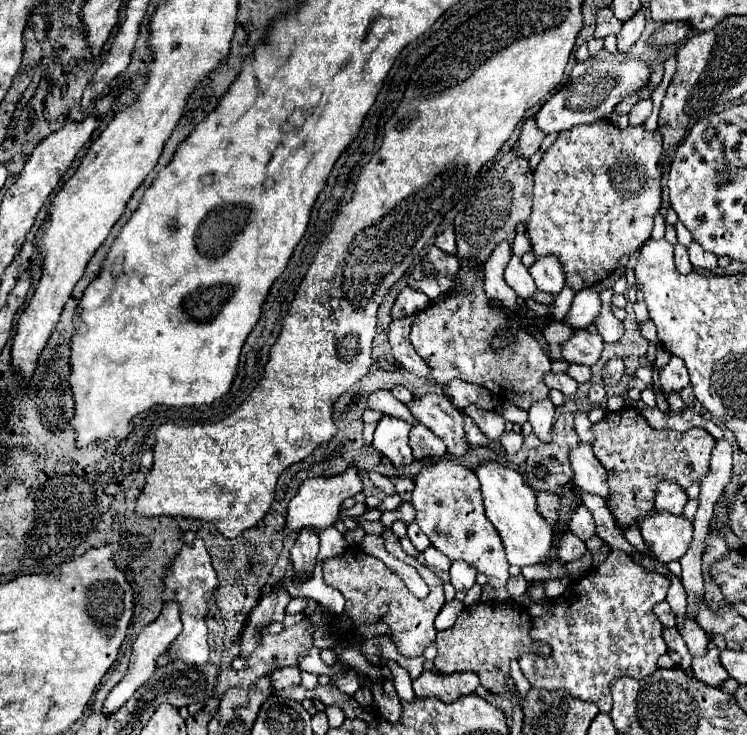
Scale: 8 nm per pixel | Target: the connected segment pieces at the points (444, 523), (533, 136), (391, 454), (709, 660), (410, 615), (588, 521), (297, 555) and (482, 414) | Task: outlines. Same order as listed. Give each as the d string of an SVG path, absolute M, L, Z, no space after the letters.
M440 460L432 466L424 466L414 478L410 504L416 508L416 524L430 538L436 550L446 554L450 560L462 560L476 572L486 574L488 584L496 592L496 602L512 600L506 590L506 582L510 578L510 564L506 562L502 538L484 516L480 484L470 468L454 460Z
M528 118L524 120L522 124L522 134L520 134L520 140L518 140L518 154L524 156L524 158L530 158L538 148L540 148L540 142L544 140L544 132L536 126L536 120L534 118Z
M384 414L378 422L376 422L376 432L374 432L374 442L372 446L382 452L386 458L390 458L394 462L396 468L406 466L414 460L410 446L408 446L408 432L410 432L412 424Z
M710 642L708 644L708 654L702 656L702 658L692 660L694 676L700 682L704 682L708 686L716 686L716 688L720 688L728 680L728 672L718 664L718 656L720 656L720 650L716 650L716 646Z
M386 528L382 534L384 538L384 546L390 554L396 554L398 560L406 560L408 564L412 564L418 574L422 576L422 580L428 584L430 594L424 600L414 598L408 588L404 586L404 582L390 570L384 566L382 560L366 554L360 548L350 548L340 556L328 558L322 564L322 572L324 572L324 582L336 590L342 592L342 596L346 598L346 620L350 622L350 626L356 630L362 624L388 624L390 632L388 636L392 638L392 642L396 644L398 652L402 656L414 658L418 654L422 654L436 638L436 628L434 628L434 618L438 616L440 608L444 606L444 590L442 590L442 580L426 566L422 566L416 558L410 558L402 552L398 536Z
M578 506L578 508L576 508L576 512L574 512L574 516L572 516L572 520L570 520L568 526L570 526L570 530L572 530L574 534L578 534L580 540L584 540L584 542L596 532L594 520L592 520L590 512L586 510L586 506Z
M302 528L296 544L290 550L290 558L294 562L296 576L298 574L312 574L316 556L318 556L318 544L320 544L320 534L312 528Z
M470 404L464 408L464 412L478 424L478 428L486 434L486 438L490 440L498 440L502 436L502 432L506 430L506 420L490 410L482 410L476 404Z

